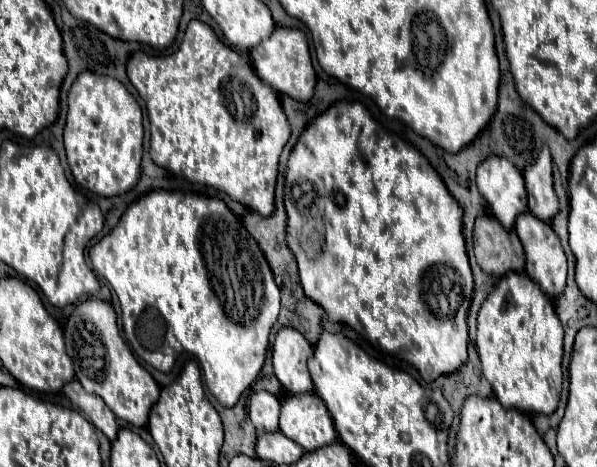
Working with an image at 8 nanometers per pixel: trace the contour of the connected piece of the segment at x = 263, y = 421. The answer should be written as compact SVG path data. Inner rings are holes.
M255 392L249 402L249 418L257 432L275 432L279 428L279 400L271 392Z

